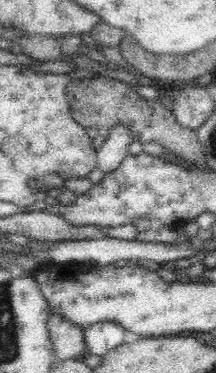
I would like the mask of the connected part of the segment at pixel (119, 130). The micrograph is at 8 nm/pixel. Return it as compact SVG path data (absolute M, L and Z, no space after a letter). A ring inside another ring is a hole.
M115 124L106 130L105 140L96 152L96 168L105 173L118 168L128 156L129 145L135 142L131 129L124 124Z

